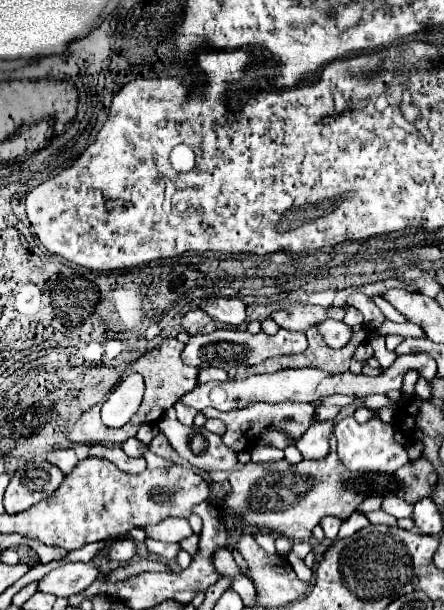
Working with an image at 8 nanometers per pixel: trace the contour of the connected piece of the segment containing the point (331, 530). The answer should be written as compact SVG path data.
M324 517L322 521L320 521L320 527L322 527L322 531L324 531L324 535L326 535L326 539L336 539L336 535L338 535L338 529L340 529L340 519L332 519L332 517Z

